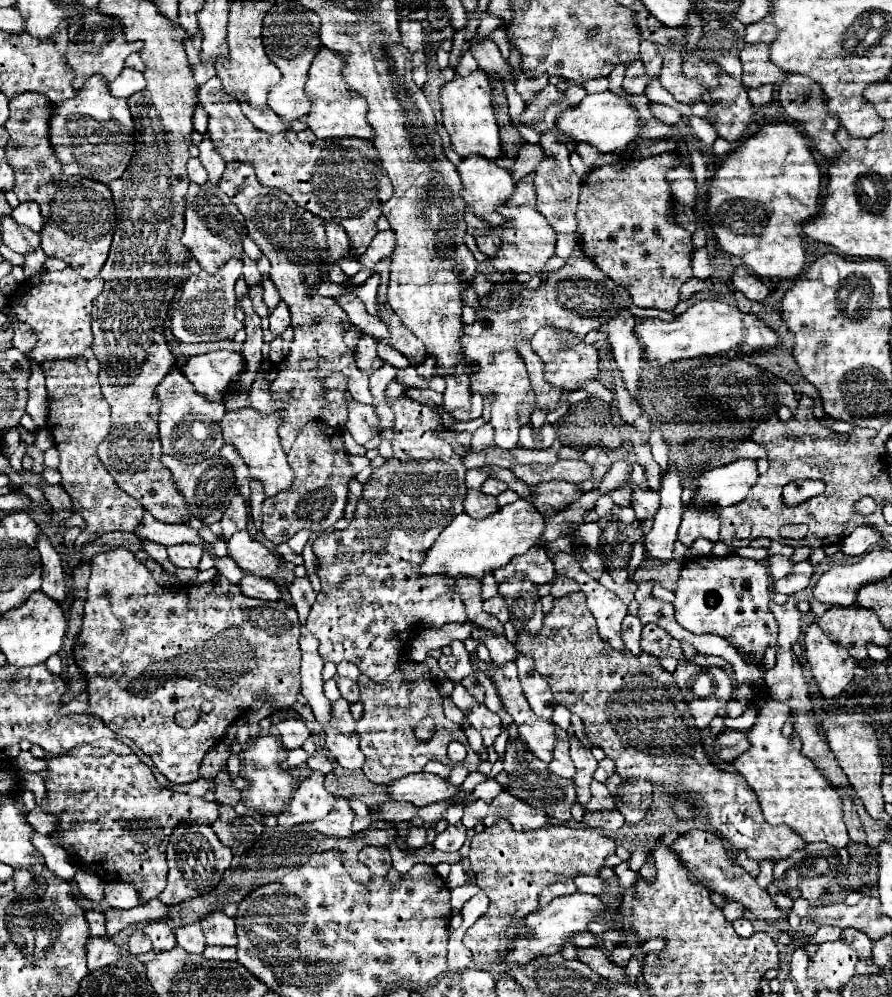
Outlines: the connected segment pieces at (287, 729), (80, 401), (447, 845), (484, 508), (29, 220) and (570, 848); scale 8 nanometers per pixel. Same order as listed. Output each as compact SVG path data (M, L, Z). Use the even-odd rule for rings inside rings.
M289 718L289 720L279 720L275 724L281 740L283 740L283 748L285 750L293 750L293 748L299 748L303 746L303 742L307 740L307 736L311 734L311 730L305 726L303 720L295 720L295 718Z
M97 358L47 360L43 370L47 378L49 398L47 430L59 450L59 472L63 478L61 486L73 498L75 506L81 506L79 512L89 514L85 518L87 526L77 538L77 548L97 540L105 532L135 532L145 514L143 506L117 486L103 462L97 458L97 446L111 432L111 426L105 418L105 398L101 394Z
M449 824L449 826L445 828L445 832L437 834L433 846L435 846L437 850L441 850L441 852L457 852L457 850L463 846L463 842L465 842L465 832L467 832L467 830L463 830L461 824L457 824L457 826Z
M469 490L465 500L463 500L463 506L465 506L465 512L471 518L485 518L485 516L489 516L489 514L499 510L497 498L485 496L481 490Z
M21 202L13 212L11 212L13 220L17 224L25 224L29 226L31 230L35 232L41 232L43 230L43 216L41 216L41 210L39 210L39 204L37 202Z
M499 820L493 826L485 828L481 834L475 834L471 840L467 858L471 860L471 868L477 876L477 886L487 892L491 904L489 904L489 910L463 936L463 944L473 954L473 962L483 962L483 964L503 962L507 956L507 946L509 946L507 928L519 926L529 914L533 914L541 908L539 892L545 886L551 886L561 880L573 880L581 874L583 876L599 876L605 858L615 852L615 846L617 844L611 838L607 838L591 828L575 830L575 828L567 828L563 824L555 824L555 826L547 826L547 828L539 828L539 830L523 834L523 832L513 830L513 826L507 820Z

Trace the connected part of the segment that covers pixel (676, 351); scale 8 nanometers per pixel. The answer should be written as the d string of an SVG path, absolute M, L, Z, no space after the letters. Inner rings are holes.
M699 300L689 306L687 312L679 314L673 322L661 320L643 320L635 326L637 338L645 348L647 360L657 360L661 364L681 358L697 358L701 354L753 354L753 352L769 352L777 348L779 334L769 326L757 326L757 322L743 322L743 312L737 306L719 302L719 300Z

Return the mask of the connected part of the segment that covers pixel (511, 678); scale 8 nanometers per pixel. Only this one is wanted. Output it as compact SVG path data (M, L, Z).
M477 662L475 668L485 672L497 684L497 692L503 698L503 702L509 708L509 712L511 712L511 700L525 700L521 684L519 684L519 678L517 678L517 666L515 666L515 662L509 662L503 668L497 668L497 666L489 668L483 662Z

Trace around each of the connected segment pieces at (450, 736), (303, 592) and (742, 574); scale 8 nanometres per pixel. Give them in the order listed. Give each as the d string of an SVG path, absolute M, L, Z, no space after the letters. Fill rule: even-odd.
M423 674L421 678L417 678L413 682L407 682L403 678L389 680L381 685L381 695L378 695L376 689L365 689L361 693L361 687L366 684L360 684L360 698L362 696L364 700L378 700L363 702L365 710L363 710L363 716L357 720L355 728L361 734L361 750L367 756L367 764L363 766L363 772L371 782L391 784L407 774L421 772L429 760L439 760L439 762L457 766L447 758L447 746L453 740L459 740L461 744L467 746L467 738L459 728L455 732L453 722L443 716L443 696L439 694L439 682L433 680L431 674ZM423 718L433 718L433 720L445 718L445 728L437 728L433 732L433 738L427 742L421 742L415 736L415 726Z
M295 578L289 586L289 594L291 594L291 600L293 600L297 612L299 612L299 618L305 620L311 604L315 602L315 592L311 590L309 580L307 578Z
M735 552L725 556L701 556L683 564L679 586L675 590L675 618L695 634L717 634L739 646L757 662L763 660L767 648L777 648L779 626L769 610L771 574L765 562L743 558Z

